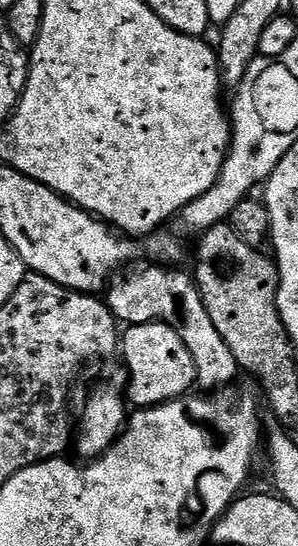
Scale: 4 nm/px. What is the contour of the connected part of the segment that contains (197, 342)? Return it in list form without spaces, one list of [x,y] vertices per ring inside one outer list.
[[[170,267],[139,268],[131,272],[127,280],[119,280],[105,295],[105,303],[111,309],[120,325],[145,324],[158,322],[167,325],[182,344],[189,350],[195,363],[195,379],[203,390],[219,390],[224,386],[236,383],[235,375],[241,369],[237,358],[225,346],[225,338],[217,334],[217,326],[209,319],[209,310],[205,310],[205,302],[201,302],[192,277],[183,272],[170,272]]]

